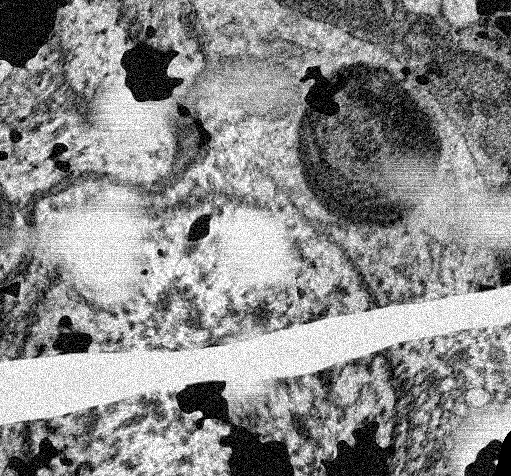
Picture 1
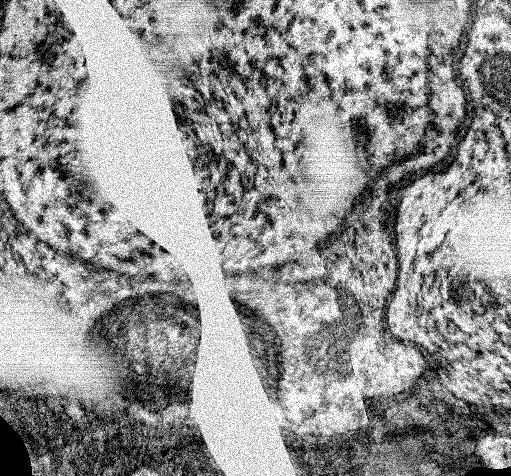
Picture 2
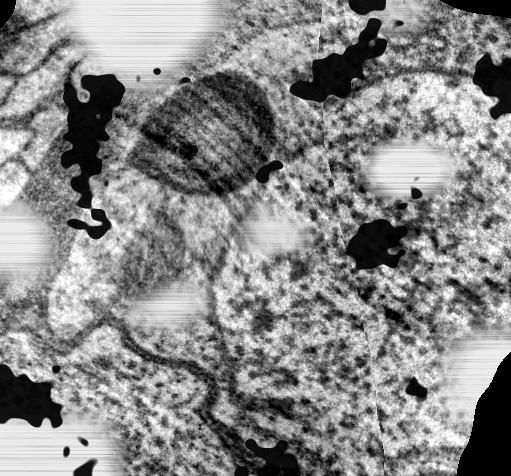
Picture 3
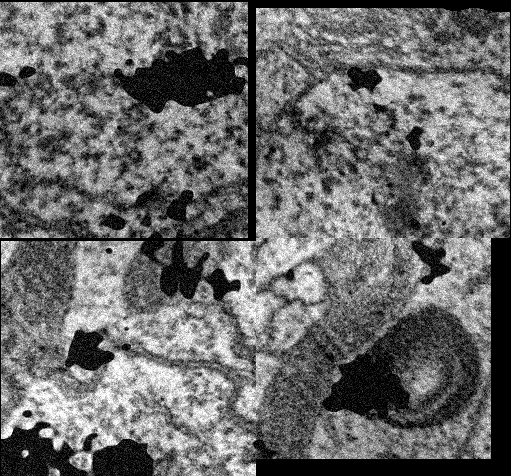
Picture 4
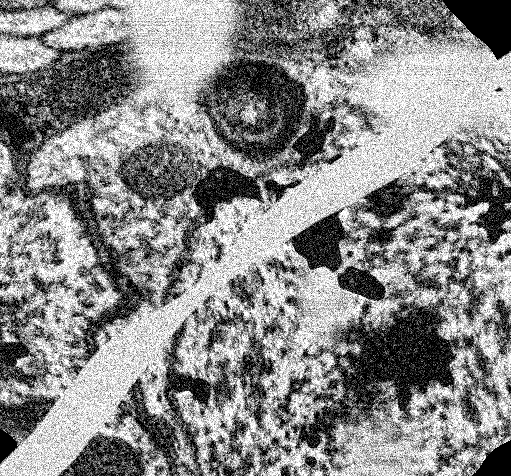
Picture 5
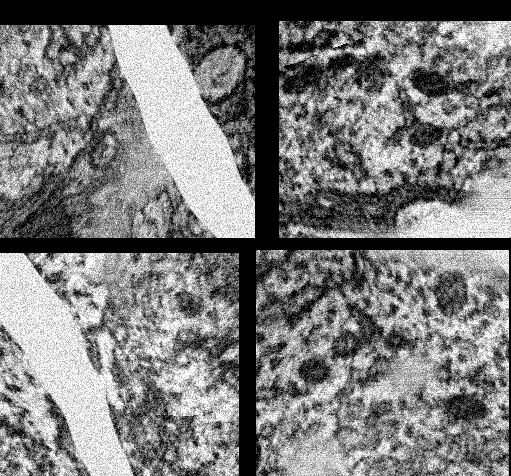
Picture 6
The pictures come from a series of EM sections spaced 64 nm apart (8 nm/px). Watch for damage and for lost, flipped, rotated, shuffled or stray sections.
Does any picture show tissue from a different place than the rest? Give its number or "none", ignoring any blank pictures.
6

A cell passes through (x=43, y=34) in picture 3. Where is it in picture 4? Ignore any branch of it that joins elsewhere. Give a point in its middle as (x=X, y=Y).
(x=283, y=252)

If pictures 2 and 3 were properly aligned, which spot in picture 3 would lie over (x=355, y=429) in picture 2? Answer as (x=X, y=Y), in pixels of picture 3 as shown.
(x=72, y=235)

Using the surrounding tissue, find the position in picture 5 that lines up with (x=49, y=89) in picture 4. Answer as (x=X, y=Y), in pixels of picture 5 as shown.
(x=229, y=347)

